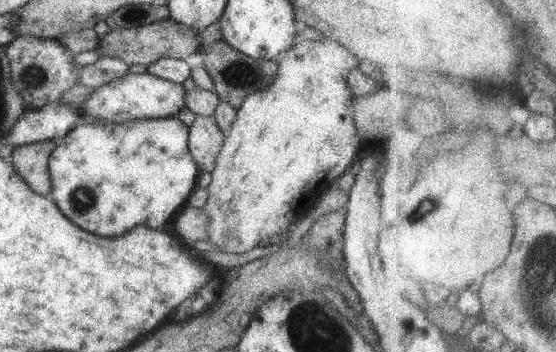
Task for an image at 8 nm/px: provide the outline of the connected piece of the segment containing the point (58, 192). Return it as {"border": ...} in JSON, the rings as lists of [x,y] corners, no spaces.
{"border":[[[178,117],[160,119],[143,119],[130,122],[122,122],[120,124],[112,124],[112,122],[89,122],[80,123],[72,131],[62,138],[62,142],[54,148],[48,160],[48,174],[50,174],[50,182],[52,182],[52,190],[49,197],[55,202],[56,206],[72,220],[76,222],[80,228],[100,234],[100,236],[120,236],[126,234],[128,230],[136,228],[136,226],[146,226],[147,228],[157,230],[163,229],[164,225],[175,217],[177,212],[186,205],[190,194],[195,190],[198,183],[200,173],[196,162],[192,159],[188,149],[189,128],[184,125]]]}

